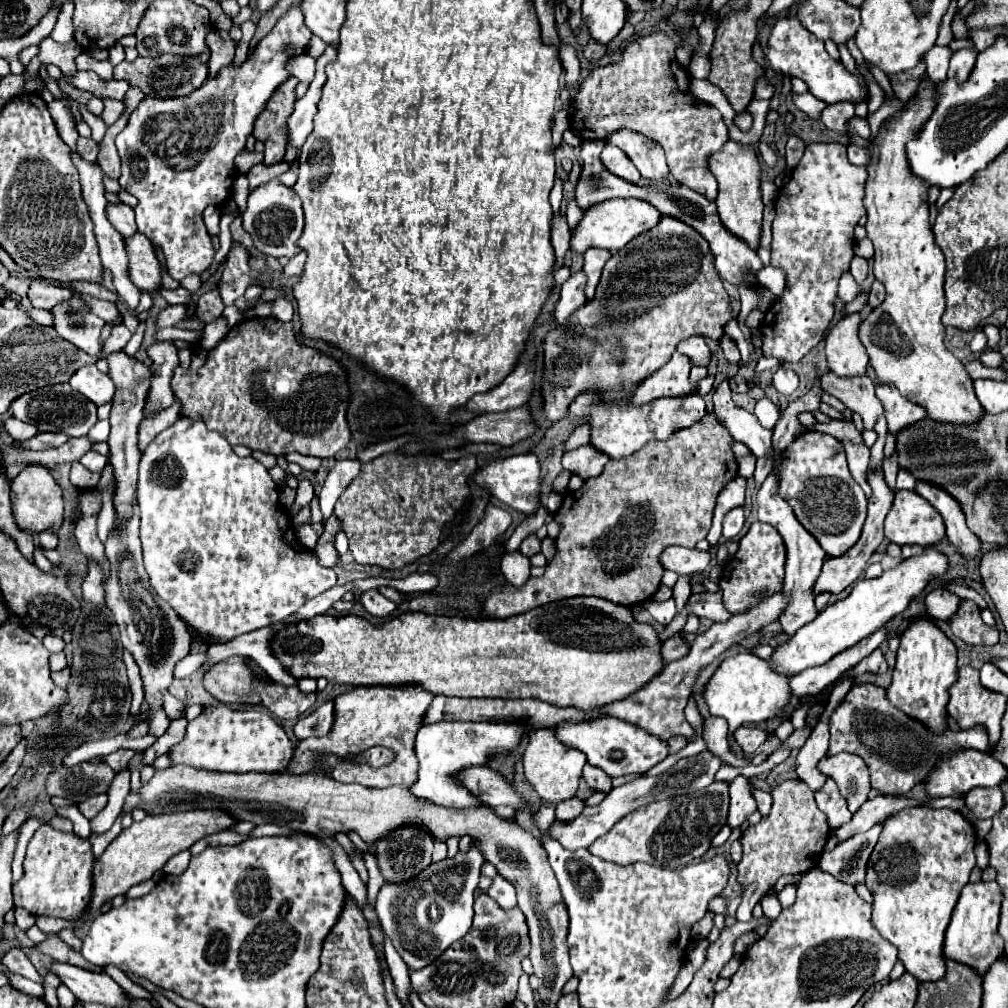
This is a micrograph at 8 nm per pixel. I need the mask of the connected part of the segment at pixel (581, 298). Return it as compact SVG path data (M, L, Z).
M579 270L579 272L571 274L571 278L561 286L561 298L559 298L557 308L555 308L557 322L565 324L567 316L587 302L585 292L583 292L585 284L587 284L587 276L583 270Z

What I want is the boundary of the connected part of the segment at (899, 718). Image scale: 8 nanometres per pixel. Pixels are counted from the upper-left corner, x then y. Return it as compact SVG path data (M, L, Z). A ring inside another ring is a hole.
M863 684L863 686L853 686L849 690L849 694L845 696L845 700L839 704L839 708L833 712L831 720L829 720L829 730L831 730L831 742L829 742L829 754L839 754L839 752L851 752L857 754L865 760L865 764L869 766L869 774L871 774L871 786L879 792L879 794L891 794L891 796L907 796L915 784L925 782L925 778L943 762L943 756L953 748L963 748L963 750L979 750L979 752L995 752L995 746L989 744L989 734L985 726L973 726L969 730L945 730L945 732L933 732L929 730L925 724L921 724L919 720L909 718L907 714L903 714L901 710L897 710L895 706L891 706L891 702L887 700L887 694L883 688L873 686L873 684Z

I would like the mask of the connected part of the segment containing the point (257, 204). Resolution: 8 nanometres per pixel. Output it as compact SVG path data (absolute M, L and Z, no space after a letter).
M271 180L267 184L257 186L249 194L247 210L243 212L243 228L251 234L253 244L261 254L269 254L275 258L297 256L301 252L297 240L303 234L303 226L305 226L305 212L301 200L297 198L297 194L293 194L291 188L279 184L277 180Z

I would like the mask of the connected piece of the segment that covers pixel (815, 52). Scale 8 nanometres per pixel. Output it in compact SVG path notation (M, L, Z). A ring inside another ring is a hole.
M777 16L773 20L767 38L767 48L765 48L765 62L767 68L771 68L777 74L787 74L791 78L795 76L807 82L809 92L827 104L841 102L841 100L861 102L863 98L867 98L867 92L861 90L857 78L849 74L841 62L833 60L827 54L823 42L813 38L813 34L797 20L797 16Z

